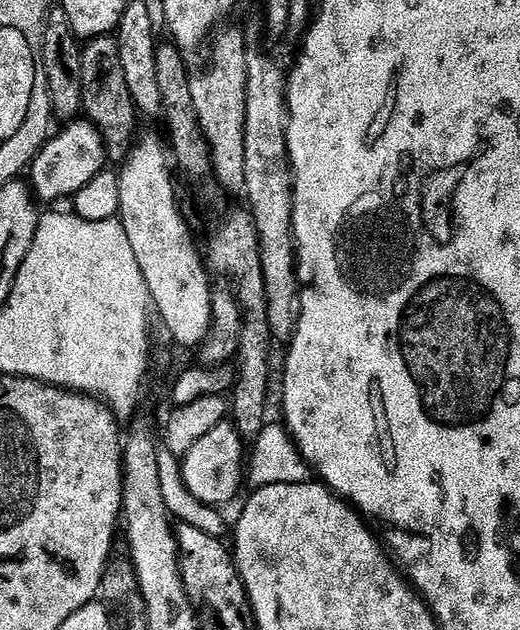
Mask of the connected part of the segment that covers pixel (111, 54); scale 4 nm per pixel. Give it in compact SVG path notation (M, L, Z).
M109 34L87 41L81 49L81 58L83 113L103 134L104 146L108 152L107 161L111 165L114 163L114 166L120 166L126 160L136 140L138 134L136 126L140 116L126 84L117 37Z

